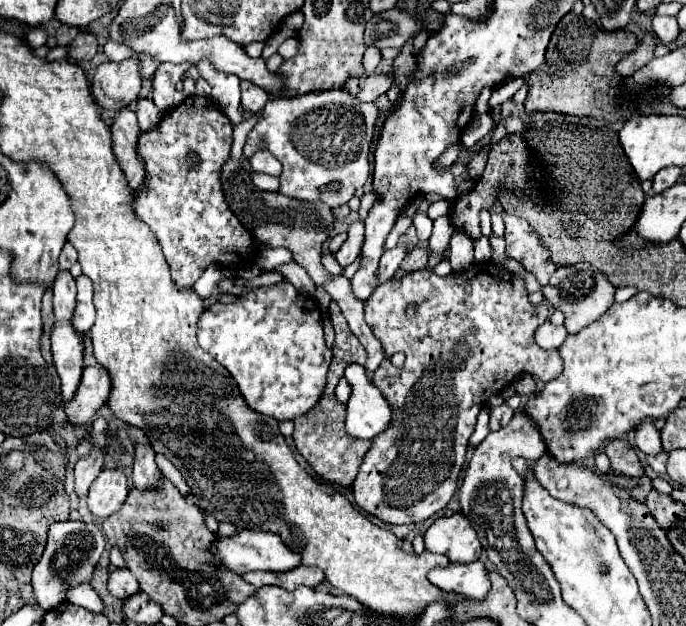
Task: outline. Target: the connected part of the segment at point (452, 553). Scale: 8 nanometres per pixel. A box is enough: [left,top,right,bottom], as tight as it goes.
[424,513,482,563]

